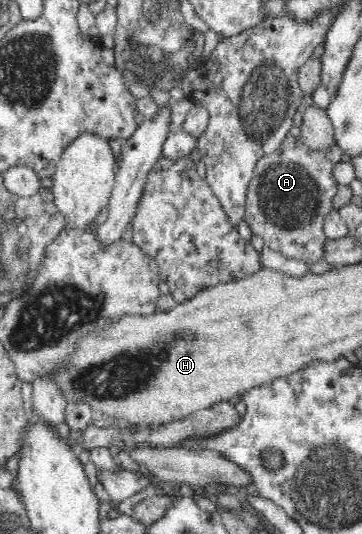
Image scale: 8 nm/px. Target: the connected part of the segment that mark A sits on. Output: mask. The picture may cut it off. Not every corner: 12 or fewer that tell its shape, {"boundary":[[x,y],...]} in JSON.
{"boundary":[[290,134],[260,161],[243,221],[264,246],[322,259],[337,190]]}

